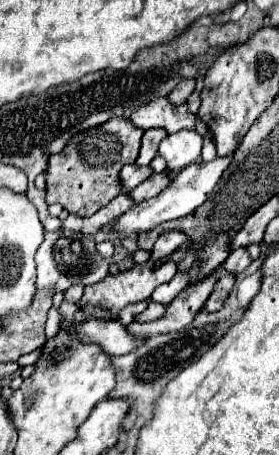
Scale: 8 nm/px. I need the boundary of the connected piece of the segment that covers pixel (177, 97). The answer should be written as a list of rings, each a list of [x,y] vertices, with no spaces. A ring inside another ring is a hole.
[[[195,79],[181,81],[181,83],[169,93],[169,99],[171,99],[173,103],[183,103],[183,101],[187,101],[187,97],[193,93],[193,89],[195,89]]]

